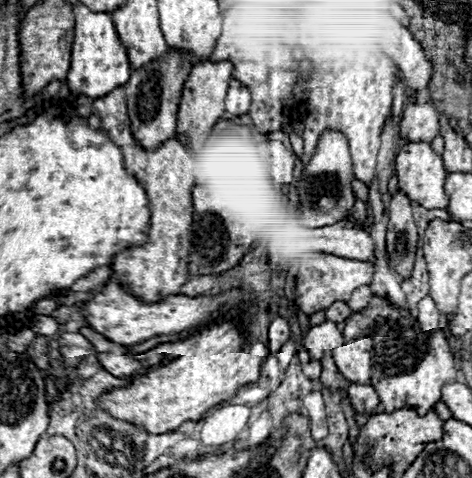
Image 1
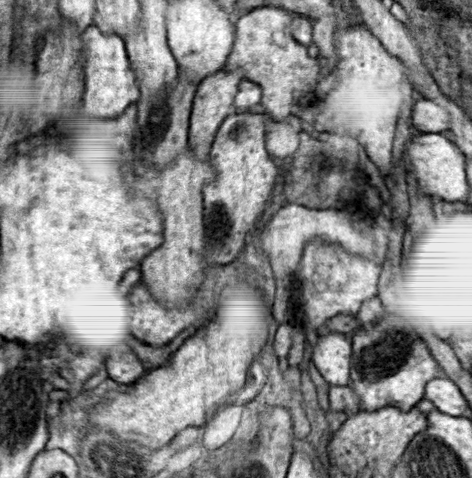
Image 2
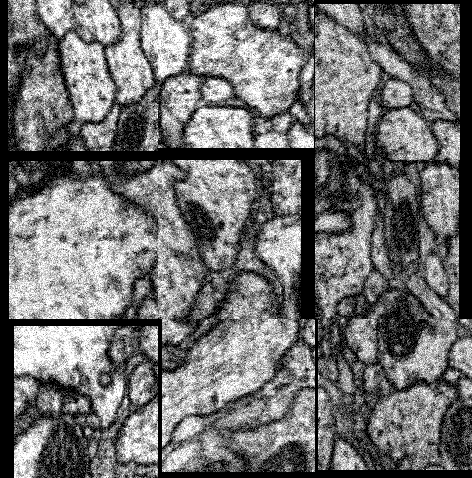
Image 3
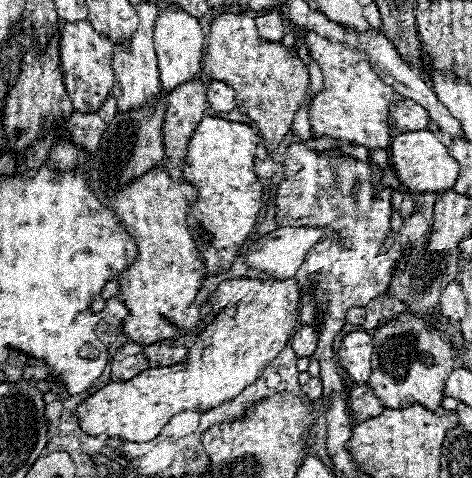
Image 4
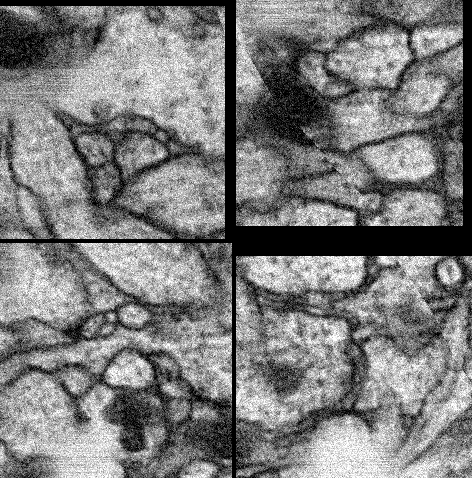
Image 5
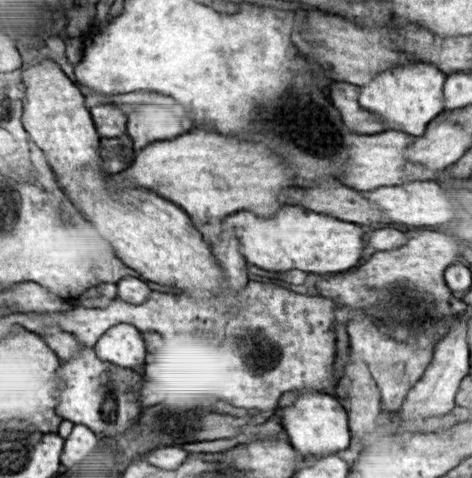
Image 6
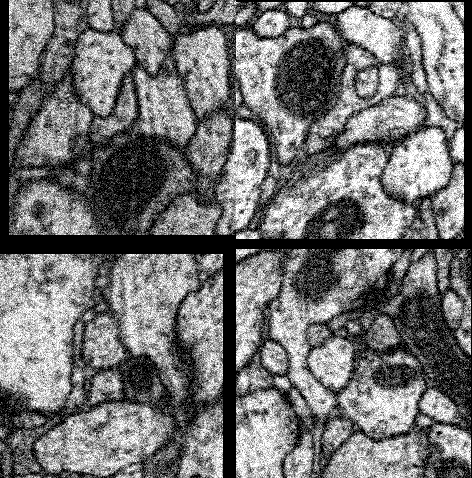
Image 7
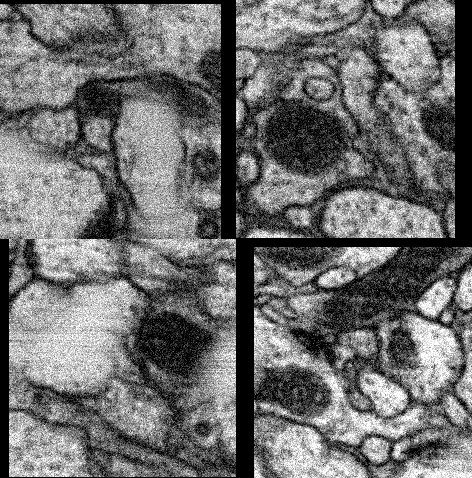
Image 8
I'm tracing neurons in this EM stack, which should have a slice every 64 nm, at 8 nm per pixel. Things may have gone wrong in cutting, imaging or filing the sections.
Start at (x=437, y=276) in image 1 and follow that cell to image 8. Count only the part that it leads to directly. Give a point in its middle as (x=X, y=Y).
(x=445, y=20)

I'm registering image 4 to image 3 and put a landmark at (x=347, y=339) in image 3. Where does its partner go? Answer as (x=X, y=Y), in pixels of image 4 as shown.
(x=339, y=353)

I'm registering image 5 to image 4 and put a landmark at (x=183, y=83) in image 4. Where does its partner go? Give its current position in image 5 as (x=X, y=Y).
(x=374, y=168)

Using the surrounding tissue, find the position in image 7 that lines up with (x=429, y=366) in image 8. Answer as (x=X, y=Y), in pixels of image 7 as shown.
(x=372, y=407)

